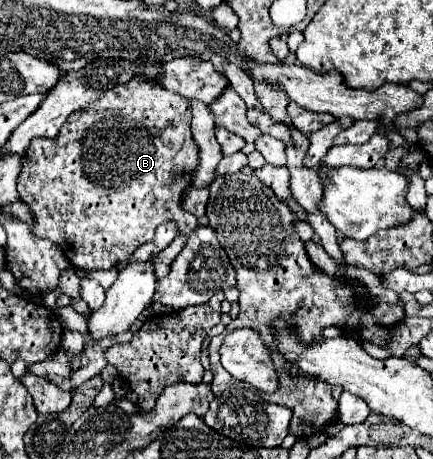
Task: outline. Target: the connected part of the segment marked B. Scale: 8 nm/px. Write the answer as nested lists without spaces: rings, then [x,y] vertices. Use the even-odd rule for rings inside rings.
[[[131,79],[129,83],[117,85],[111,91],[107,91],[99,101],[89,103],[87,107],[81,107],[75,113],[71,113],[67,123],[61,127],[61,133],[59,133],[57,139],[43,139],[43,137],[31,139],[31,145],[29,145],[25,157],[23,157],[23,169],[19,173],[17,191],[21,195],[21,201],[27,203],[31,213],[33,213],[33,225],[31,225],[33,235],[43,237],[43,239],[51,239],[59,249],[63,249],[69,263],[75,269],[83,269],[83,271],[97,271],[97,269],[117,267],[117,263],[123,263],[125,259],[129,259],[143,243],[153,241],[155,229],[161,223],[175,221],[177,227],[179,227],[179,233],[189,235],[197,227],[197,219],[191,213],[183,211],[181,199],[183,199],[183,193],[191,185],[191,175],[199,167],[199,151],[197,151],[197,145],[191,137],[189,123],[191,123],[191,111],[189,111],[189,101],[185,97],[175,95],[175,93],[163,89],[161,85],[155,85],[155,83],[147,83],[143,79]]]

